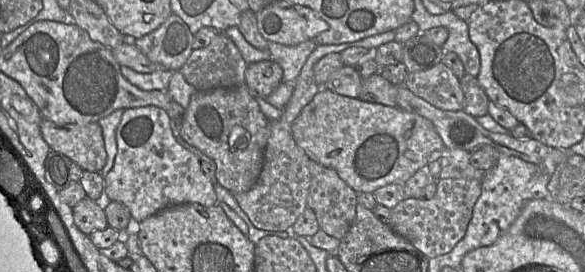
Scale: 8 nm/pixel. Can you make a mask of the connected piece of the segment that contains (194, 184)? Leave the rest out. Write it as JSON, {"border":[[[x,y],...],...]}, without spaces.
{"border":[[[157,106],[129,108],[124,110],[116,129],[117,154],[113,168],[104,179],[104,191],[111,201],[126,206],[131,218],[138,223],[171,206],[200,204],[210,207],[217,204],[214,184],[203,172],[198,157],[176,141],[170,120],[167,112]]]}

